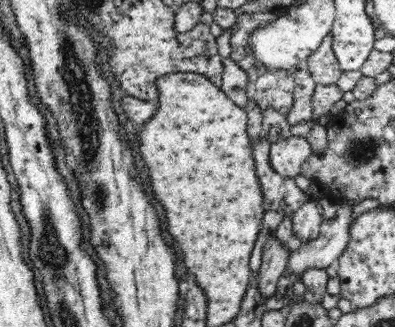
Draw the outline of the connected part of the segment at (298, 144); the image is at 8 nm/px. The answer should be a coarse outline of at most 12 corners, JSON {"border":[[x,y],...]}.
{"border":[[290,136],[270,145],[277,174],[301,174],[311,152],[307,138]]}

